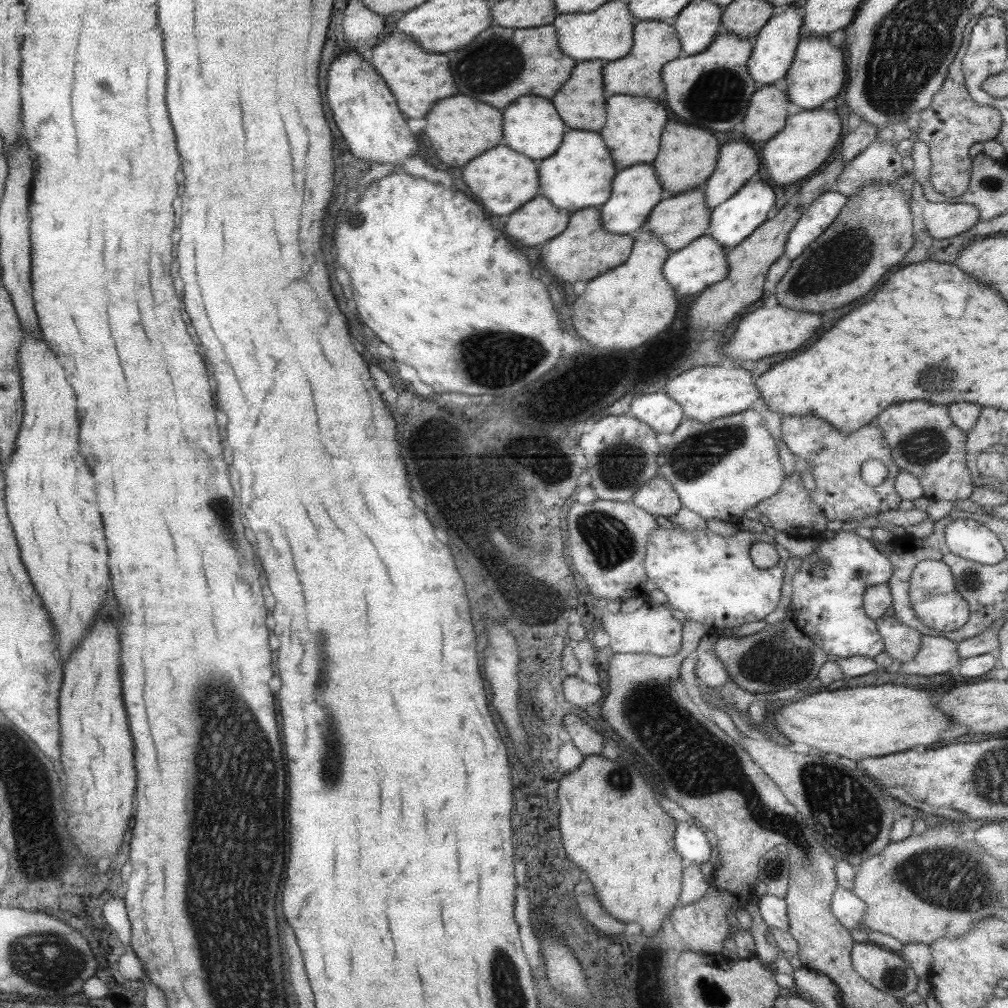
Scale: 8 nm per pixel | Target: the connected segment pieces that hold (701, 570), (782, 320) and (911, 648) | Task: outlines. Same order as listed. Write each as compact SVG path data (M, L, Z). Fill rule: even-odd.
M672 524L673 530L659 527L652 531L650 535L647 554L646 572L648 581L656 584L668 597L668 603L685 614L688 621L700 623L706 627L708 635L718 635L722 637L724 628L740 626L750 621L764 620L768 614L774 612L780 604L783 577L785 575L785 565L789 558L786 548L778 544L775 538L766 533L746 532L738 527L734 536L726 537L712 533L709 529L702 531L688 531ZM757 542L767 542L772 544L779 554L779 561L770 568L758 568L751 560L751 546Z
M763 305L744 315L736 327L736 332L730 337L728 346L722 348L724 354L728 354L734 360L762 360L772 354L782 354L782 352L792 352L798 346L802 346L818 328L822 326L820 316L816 312L802 312L792 308L784 308L776 305L768 308Z
M885 614L876 622L885 642L885 651L894 661L904 664L916 657L923 637L918 629L902 624L894 615Z

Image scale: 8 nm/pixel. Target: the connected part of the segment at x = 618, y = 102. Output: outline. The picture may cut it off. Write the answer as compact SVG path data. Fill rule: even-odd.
M608 94L608 122L606 128L602 128L602 138L606 146L612 152L617 171L622 168L634 166L638 162L654 162L654 158L660 152L660 136L664 132L664 126L668 122L666 108L654 99L638 98L638 96L620 96Z

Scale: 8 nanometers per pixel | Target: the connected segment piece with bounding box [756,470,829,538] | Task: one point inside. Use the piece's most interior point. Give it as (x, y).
(791, 510)

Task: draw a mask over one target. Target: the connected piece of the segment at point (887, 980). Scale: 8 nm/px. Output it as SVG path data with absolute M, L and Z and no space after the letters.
M855 941L851 961L862 978L894 998L902 998L916 990L918 976L900 953L873 942Z

